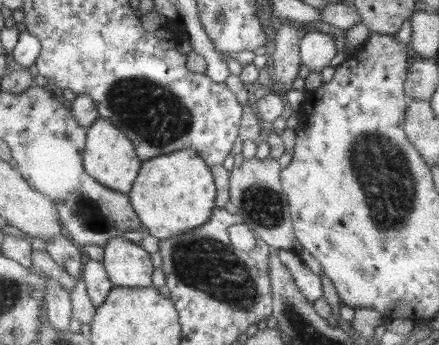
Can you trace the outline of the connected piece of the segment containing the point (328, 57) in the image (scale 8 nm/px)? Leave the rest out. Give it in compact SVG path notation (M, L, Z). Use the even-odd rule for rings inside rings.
M322 32L303 33L299 47L302 66L311 72L321 72L337 55L333 38Z

